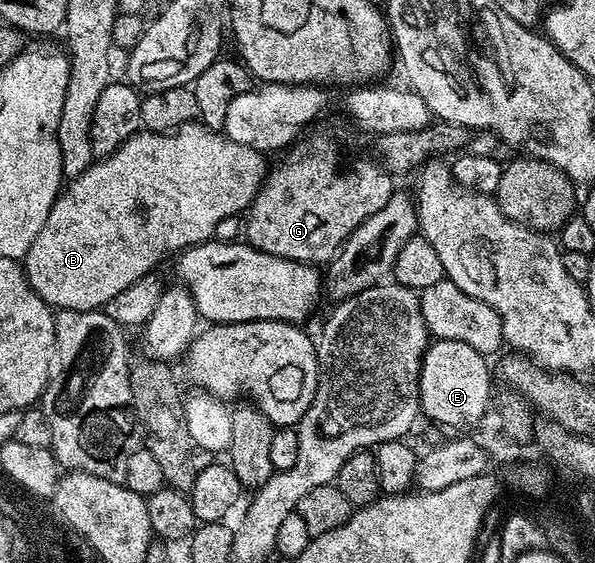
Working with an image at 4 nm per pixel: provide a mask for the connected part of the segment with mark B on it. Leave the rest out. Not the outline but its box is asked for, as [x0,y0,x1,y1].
[24,120,268,311]

